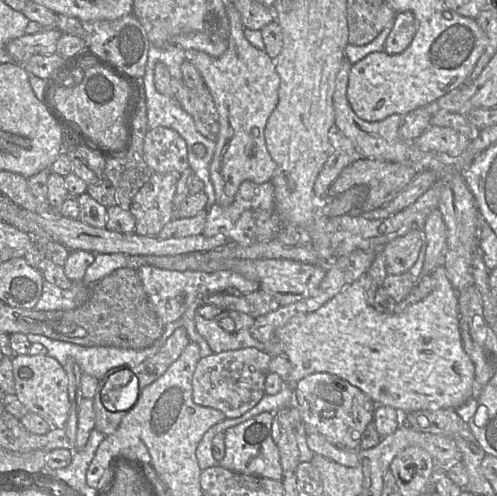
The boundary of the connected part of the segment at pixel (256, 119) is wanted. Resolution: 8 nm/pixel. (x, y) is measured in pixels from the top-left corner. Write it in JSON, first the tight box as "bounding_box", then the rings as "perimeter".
{"bounding_box":[185,1,280,206],"perimeter":[[[226,1],[229,20],[228,46],[217,58],[201,51],[185,50],[189,61],[199,72],[208,88],[219,115],[219,136],[210,164],[210,179],[215,191],[215,202],[229,206],[244,181],[257,184],[269,182],[276,163],[265,144],[266,123],[278,103],[280,79],[275,61],[265,51],[253,47],[244,37],[244,26],[238,11]]]}

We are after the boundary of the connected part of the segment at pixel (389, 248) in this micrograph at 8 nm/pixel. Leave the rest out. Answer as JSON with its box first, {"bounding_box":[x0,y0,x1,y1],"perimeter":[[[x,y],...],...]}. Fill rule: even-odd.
{"bounding_box":[382,231,423,275],"perimeter":[[[410,231],[383,246],[382,252],[387,275],[403,274],[415,264],[423,240],[423,231]]]}

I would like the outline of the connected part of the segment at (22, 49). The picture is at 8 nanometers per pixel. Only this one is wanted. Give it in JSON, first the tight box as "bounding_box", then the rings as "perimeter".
{"bounding_box":[6,28,62,64],"perimeter":[[[56,28],[27,35],[9,41],[6,52],[15,63],[24,64],[34,55],[52,55],[56,53],[56,44],[62,33]]]}

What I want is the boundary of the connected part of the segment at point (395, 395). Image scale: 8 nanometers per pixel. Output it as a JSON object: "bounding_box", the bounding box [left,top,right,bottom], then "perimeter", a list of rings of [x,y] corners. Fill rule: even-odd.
{"bounding_box":[274,265,475,413],"perimeter":[[[443,265],[438,266],[431,276],[435,279],[433,291],[400,314],[380,313],[369,305],[357,280],[318,310],[292,318],[276,331],[274,337],[282,344],[283,355],[291,365],[285,385],[295,390],[301,379],[320,372],[338,376],[368,395],[376,405],[390,406],[399,413],[456,410],[463,406],[472,398],[475,367],[464,350],[460,335],[459,300]]]}

